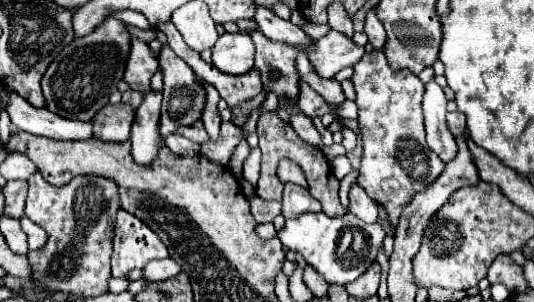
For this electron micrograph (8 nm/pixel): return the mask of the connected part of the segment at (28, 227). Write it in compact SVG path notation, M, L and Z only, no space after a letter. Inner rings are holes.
M25 215L21 217L21 227L23 227L23 231L25 231L27 237L29 237L29 249L41 249L41 247L45 247L45 243L47 243L47 233L43 231L43 227L35 225L35 223L29 221Z

